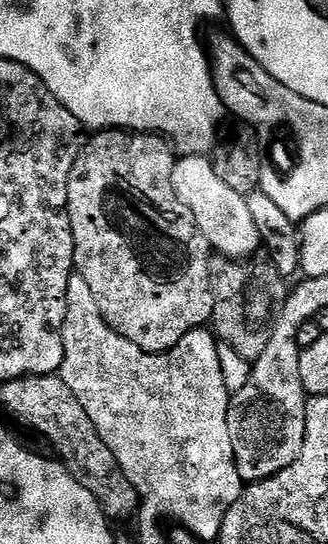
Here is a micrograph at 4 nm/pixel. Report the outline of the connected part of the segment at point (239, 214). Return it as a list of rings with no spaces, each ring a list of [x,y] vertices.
[[[191,154],[188,158],[180,157],[173,168],[173,188],[181,204],[185,204],[189,212],[193,212],[197,228],[201,228],[205,240],[216,255],[226,258],[250,258],[260,253],[257,224],[253,224],[246,197],[233,192],[233,188],[226,186],[225,180],[215,174],[210,157],[202,158],[199,154]]]

